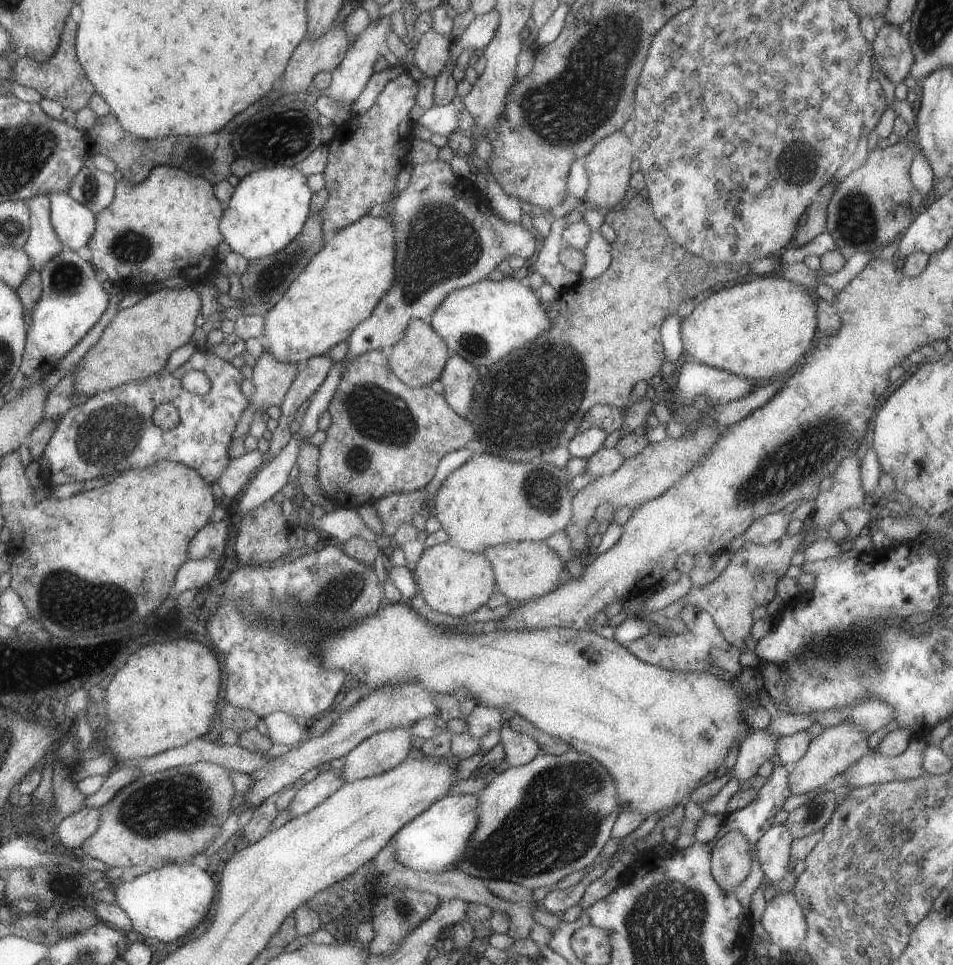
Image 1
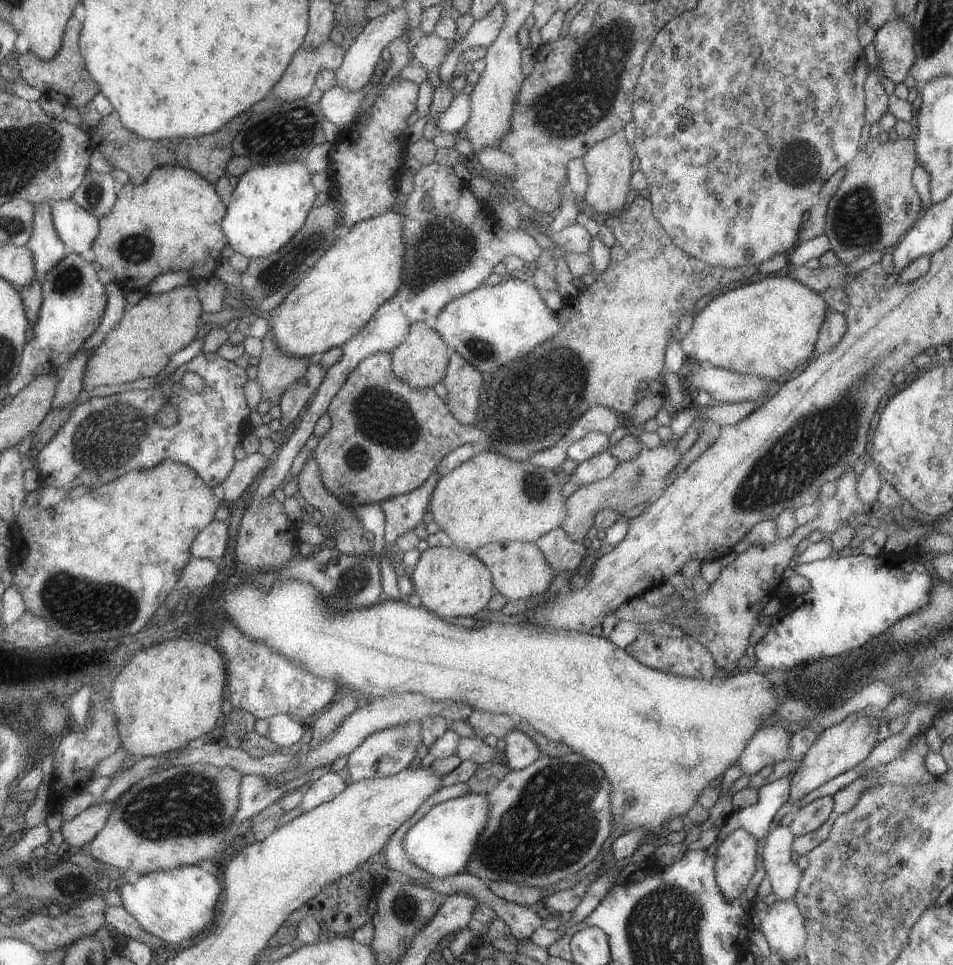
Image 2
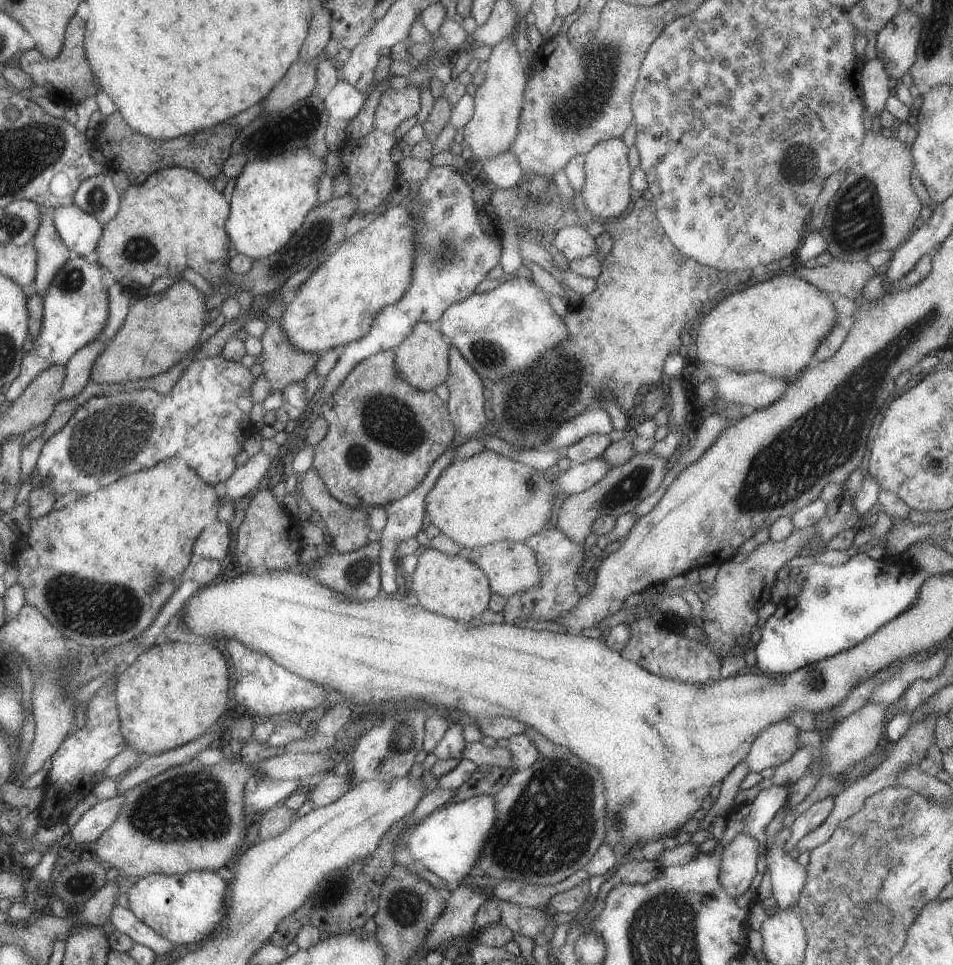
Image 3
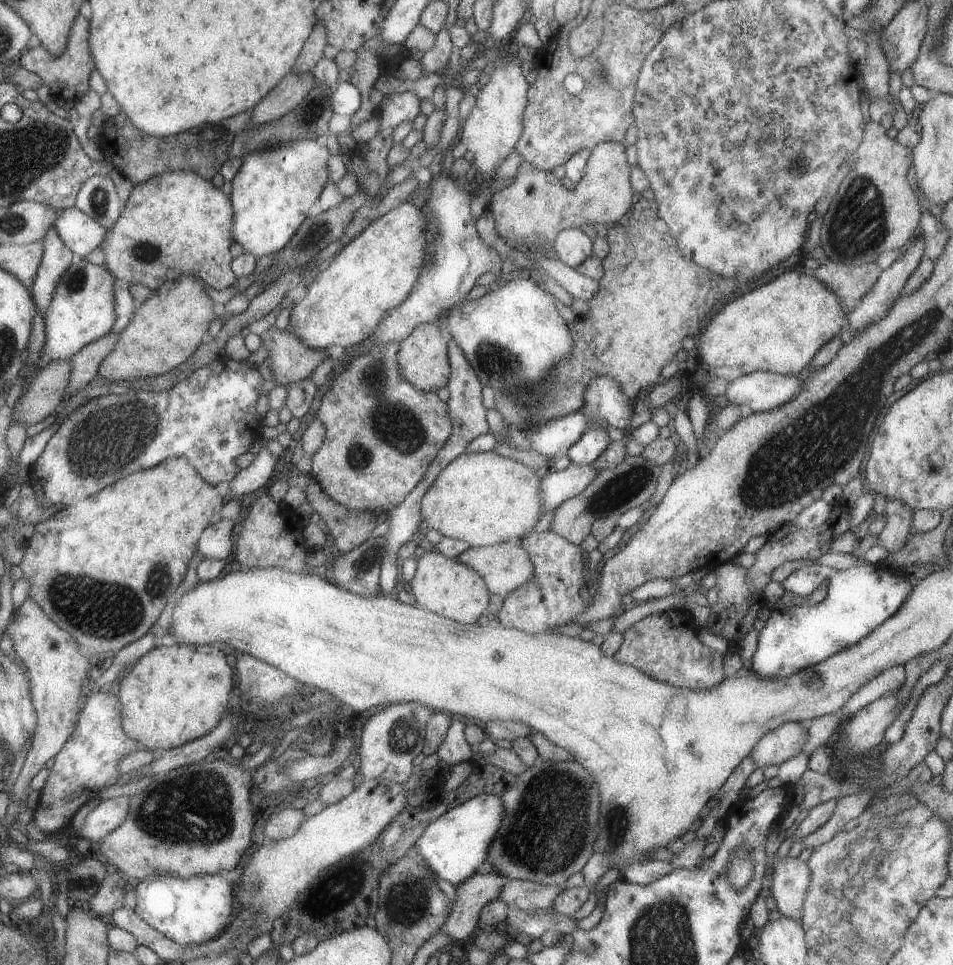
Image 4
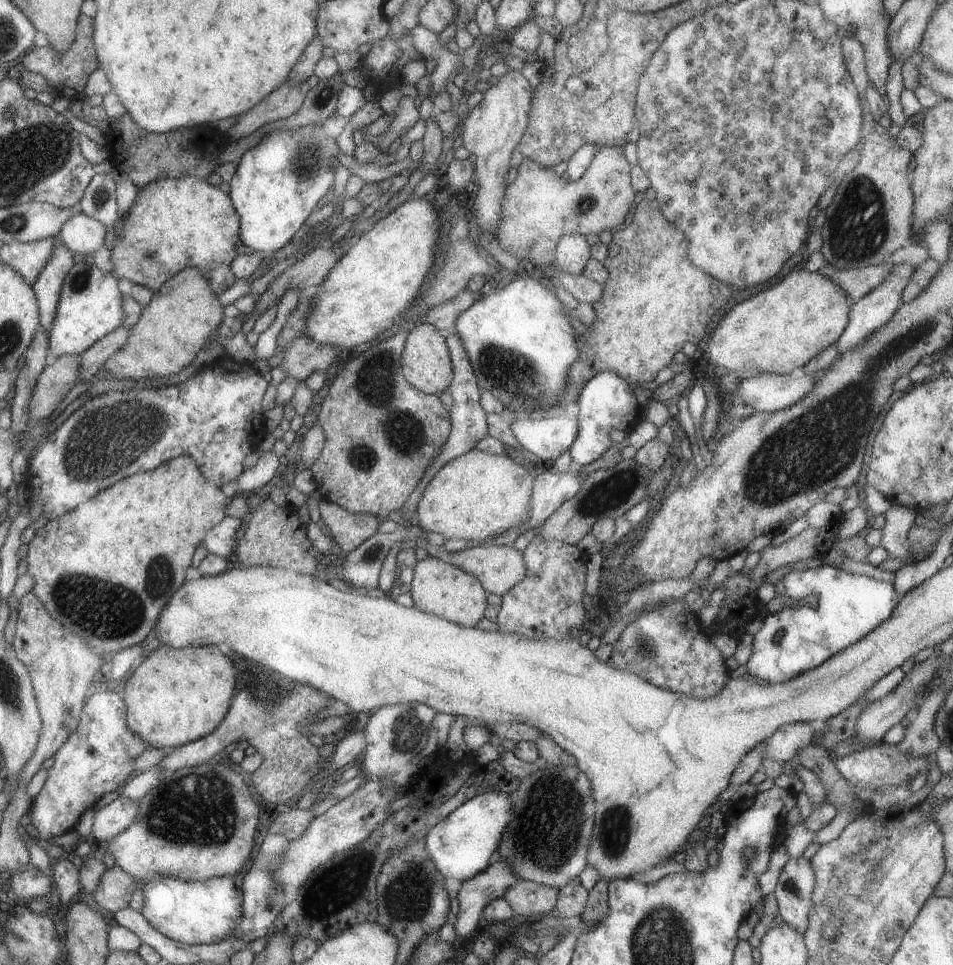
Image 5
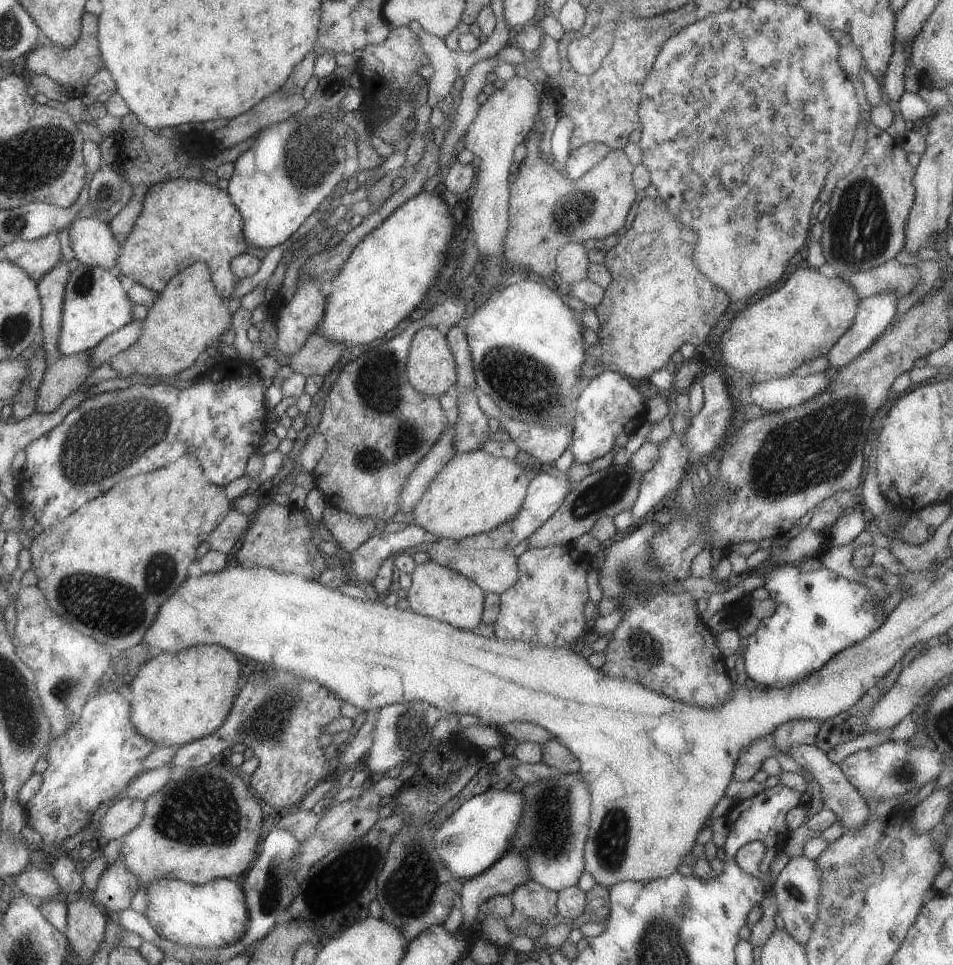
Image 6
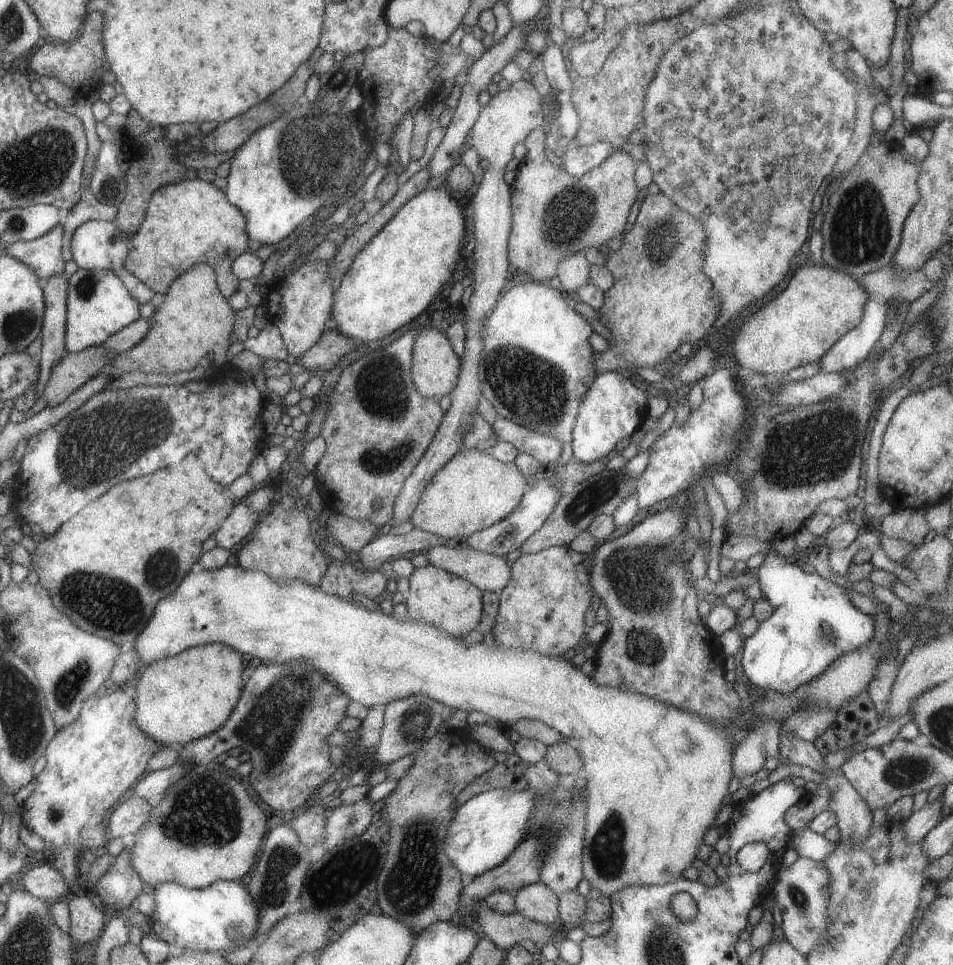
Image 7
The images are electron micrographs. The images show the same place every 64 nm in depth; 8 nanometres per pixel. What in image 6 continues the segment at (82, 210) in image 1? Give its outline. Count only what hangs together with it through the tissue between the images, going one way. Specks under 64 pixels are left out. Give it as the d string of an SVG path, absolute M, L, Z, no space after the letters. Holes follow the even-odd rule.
M91 217L73 220L67 236L74 257L83 266L105 268L115 264L119 248L123 246L123 242L113 236L107 223Z

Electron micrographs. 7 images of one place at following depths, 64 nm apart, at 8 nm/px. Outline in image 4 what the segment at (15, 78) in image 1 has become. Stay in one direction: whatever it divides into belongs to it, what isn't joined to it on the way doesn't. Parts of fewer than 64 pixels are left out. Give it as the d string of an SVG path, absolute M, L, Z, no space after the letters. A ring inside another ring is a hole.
M80 14L77 15L77 18L71 24L71 30L69 30L65 52L62 52L59 56L49 54L45 48L38 45L22 51L19 56L19 63L25 70L32 72L35 76L39 76L39 80L50 90L54 98L69 99L74 102L79 101L89 91L89 86L87 85L89 74L95 68L93 58L89 54L88 20Z

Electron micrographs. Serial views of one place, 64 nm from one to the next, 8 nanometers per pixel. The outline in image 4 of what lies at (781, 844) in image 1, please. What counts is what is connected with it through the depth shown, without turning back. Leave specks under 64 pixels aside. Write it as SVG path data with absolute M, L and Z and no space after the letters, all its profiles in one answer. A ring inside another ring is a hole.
M787 855L772 860L771 872L773 880L770 893L779 914L801 924L803 902L811 876L806 862Z

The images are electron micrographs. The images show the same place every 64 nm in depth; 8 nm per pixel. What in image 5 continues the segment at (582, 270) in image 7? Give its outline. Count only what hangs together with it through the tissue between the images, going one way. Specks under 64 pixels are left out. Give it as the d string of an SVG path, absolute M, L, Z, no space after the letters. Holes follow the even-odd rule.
M565 234L555 246L553 268L557 268L563 274L579 276L590 258L589 250L590 246L587 245L584 236Z

